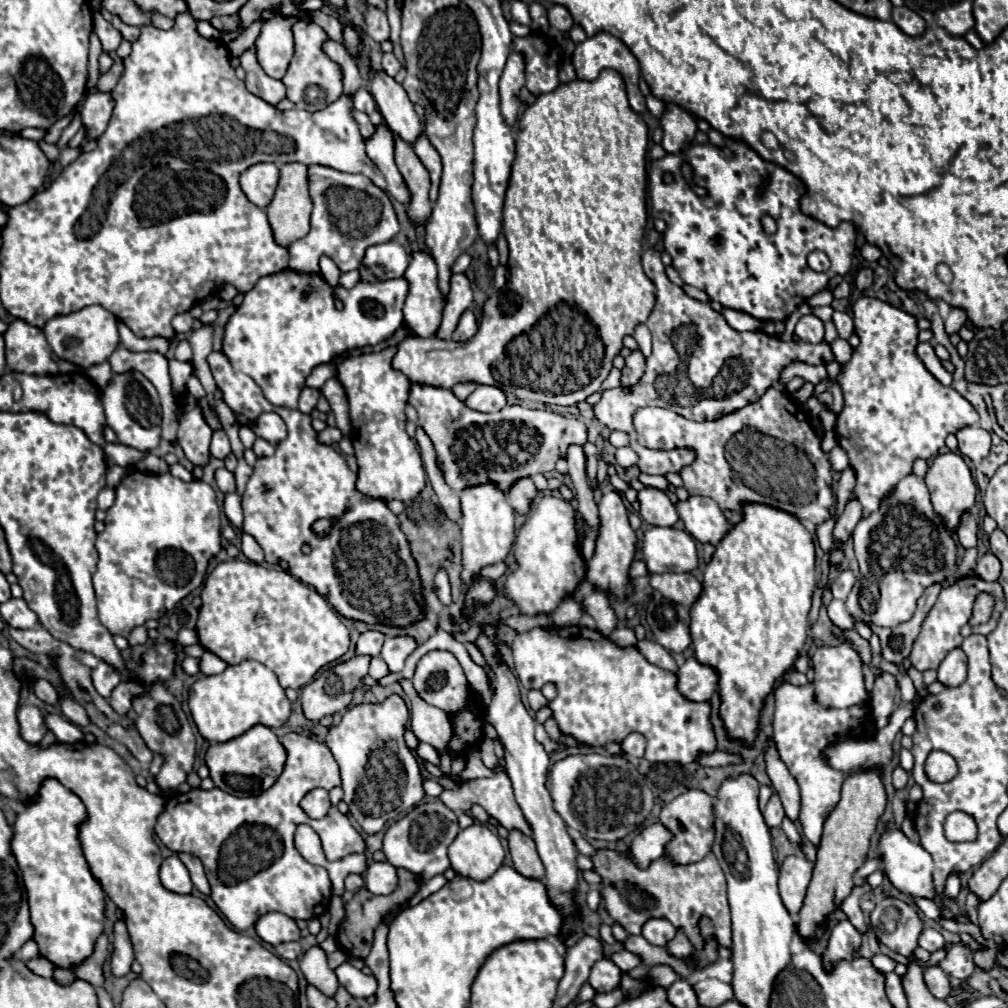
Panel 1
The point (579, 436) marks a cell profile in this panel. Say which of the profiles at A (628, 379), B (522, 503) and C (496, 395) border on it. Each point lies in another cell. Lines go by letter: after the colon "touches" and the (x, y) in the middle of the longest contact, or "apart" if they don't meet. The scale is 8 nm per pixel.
A: apart
B: touches (517, 481)
C: touches (483, 412)

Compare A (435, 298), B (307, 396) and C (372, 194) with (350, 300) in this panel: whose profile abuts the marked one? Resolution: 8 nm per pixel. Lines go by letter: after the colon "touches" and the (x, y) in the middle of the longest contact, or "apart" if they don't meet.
A: touches (404, 299)
B: touches (299, 396)
C: touches (303, 271)

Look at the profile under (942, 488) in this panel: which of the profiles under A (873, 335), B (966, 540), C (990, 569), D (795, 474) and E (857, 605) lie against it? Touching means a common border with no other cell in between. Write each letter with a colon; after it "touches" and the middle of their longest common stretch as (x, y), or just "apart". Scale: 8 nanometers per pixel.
A: touches (937, 454)
B: touches (959, 519)
C: apart
D: apart
E: touches (934, 507)

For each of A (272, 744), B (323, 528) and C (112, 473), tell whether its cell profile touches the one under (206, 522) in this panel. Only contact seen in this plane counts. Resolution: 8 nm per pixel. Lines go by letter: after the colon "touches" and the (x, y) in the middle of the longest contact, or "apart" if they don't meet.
A: apart
B: apart
C: touches (121, 480)

